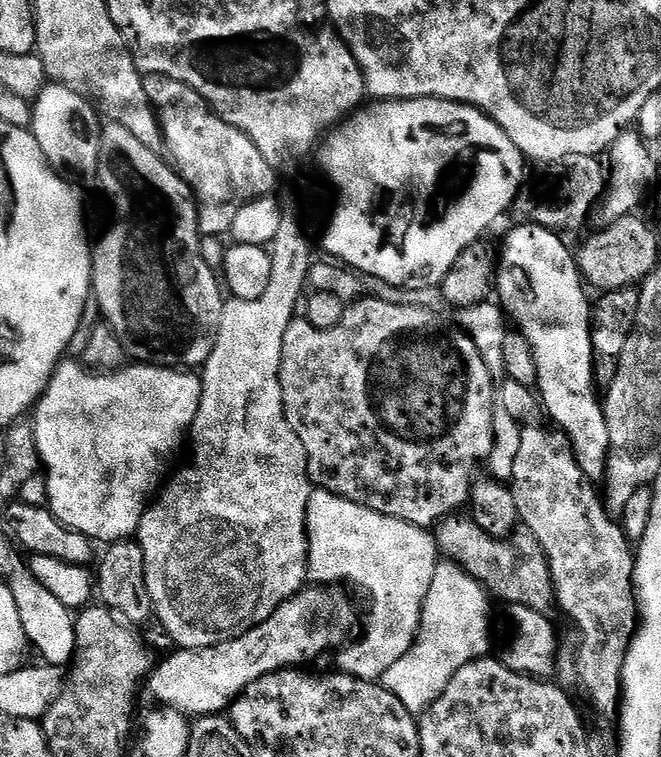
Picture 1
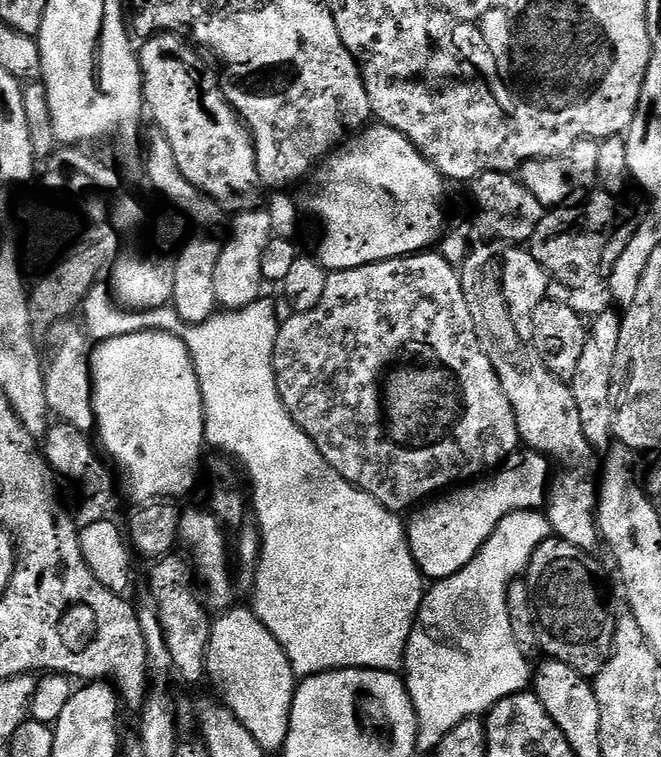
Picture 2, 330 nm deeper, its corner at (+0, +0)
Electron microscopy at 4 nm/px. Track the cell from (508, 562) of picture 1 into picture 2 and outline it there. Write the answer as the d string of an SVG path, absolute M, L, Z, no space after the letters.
M549 538L534 550L532 561L528 563L526 579L532 589L532 598L536 606L536 619L540 629L540 648L551 659L561 660L576 669L585 678L595 678L602 666L612 656L616 637L617 609L612 609L612 592L608 589L608 580L604 577L604 568L596 561L591 552L582 550L570 542L559 538Z

